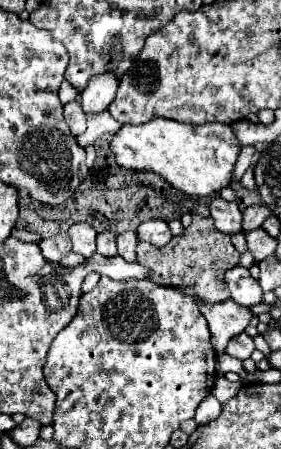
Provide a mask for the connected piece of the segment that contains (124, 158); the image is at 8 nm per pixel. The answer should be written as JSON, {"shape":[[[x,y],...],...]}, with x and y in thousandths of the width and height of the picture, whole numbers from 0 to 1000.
{"shape":[[[552,261],[502,278],[438,278],[402,296],[388,332],[438,376],[544,381],[665,434],[737,439],[815,412],[851,345],[851,314],[822,283],[794,274],[673,278]]]}

